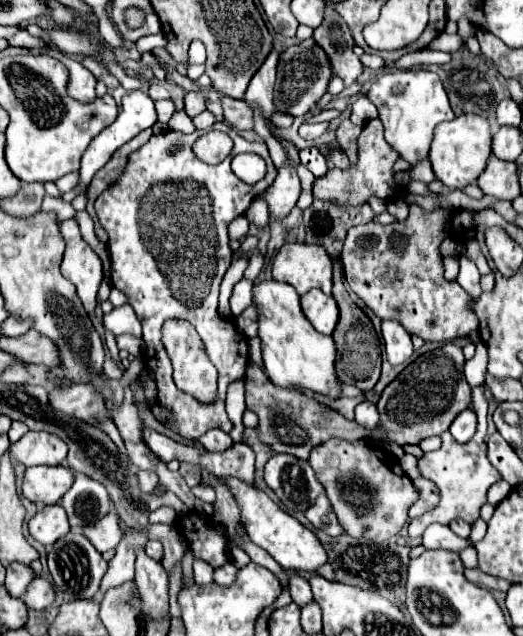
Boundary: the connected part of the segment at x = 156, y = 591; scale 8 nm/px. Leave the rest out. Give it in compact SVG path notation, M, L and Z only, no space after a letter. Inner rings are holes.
M137 547L137 561L135 561L135 583L141 591L143 607L149 615L161 617L169 609L169 581L167 573L159 561L145 555L143 547Z

